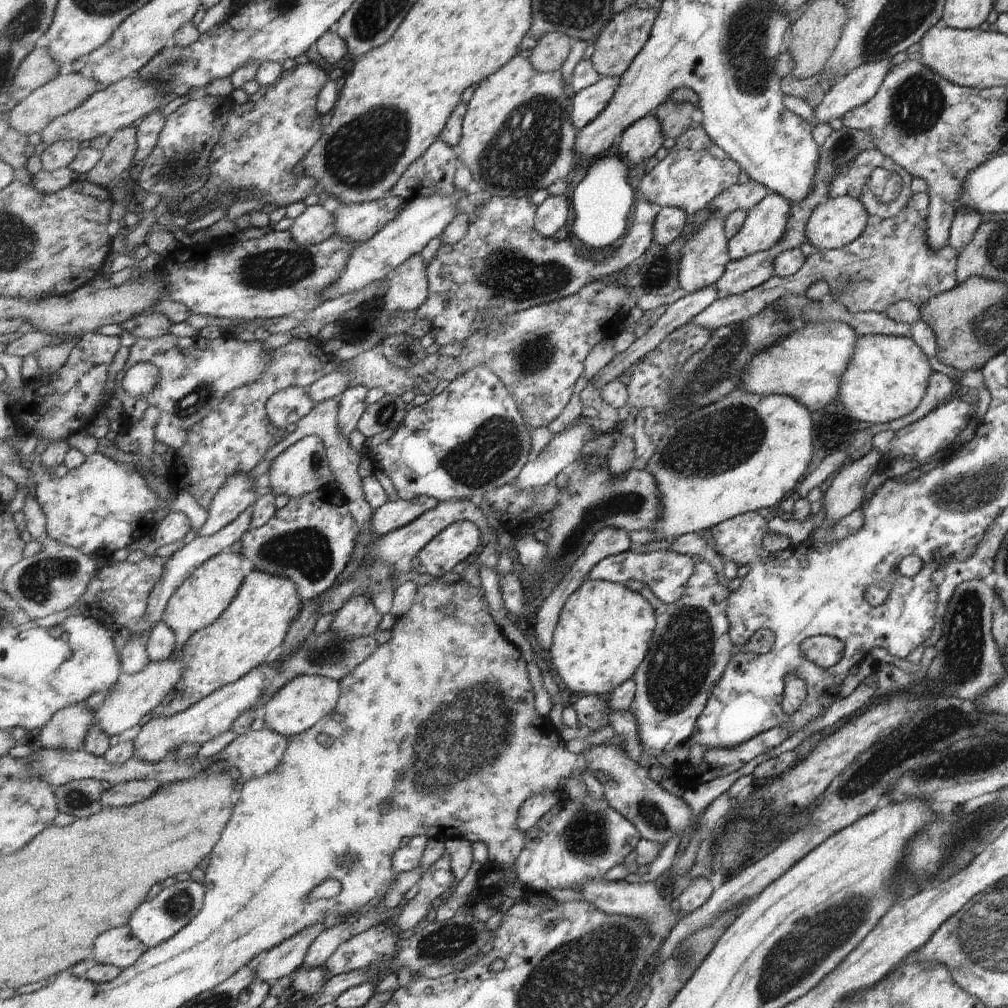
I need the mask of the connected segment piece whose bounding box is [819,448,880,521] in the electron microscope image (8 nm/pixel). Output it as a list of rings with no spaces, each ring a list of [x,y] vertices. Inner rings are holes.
[[[869,449],[861,458],[841,465],[823,486],[820,505],[825,508],[825,518],[836,521],[856,511],[863,499],[867,479],[879,464],[880,452]]]

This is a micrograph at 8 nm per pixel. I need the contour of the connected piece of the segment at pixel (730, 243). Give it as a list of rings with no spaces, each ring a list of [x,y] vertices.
[[[769,192],[746,211],[741,228],[726,239],[730,260],[739,260],[775,246],[784,234],[789,205],[782,196]]]

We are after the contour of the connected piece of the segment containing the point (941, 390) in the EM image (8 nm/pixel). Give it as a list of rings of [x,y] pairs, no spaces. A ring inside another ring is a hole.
[[[931,371],[927,377],[925,392],[919,404],[908,415],[892,420],[890,430],[895,432],[901,427],[925,416],[930,410],[950,398],[955,390],[956,384],[954,384],[954,381],[942,373]]]

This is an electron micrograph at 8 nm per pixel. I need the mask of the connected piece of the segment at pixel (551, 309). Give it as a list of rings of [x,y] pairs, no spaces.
[[[635,263],[628,268],[622,283],[615,279],[593,281],[566,299],[513,313],[511,326],[499,336],[499,340],[476,332],[463,342],[457,357],[432,353],[413,368],[400,369],[373,348],[359,353],[347,360],[348,369],[353,371],[350,387],[363,385],[368,389],[381,388],[387,395],[403,396],[409,390],[417,392],[418,384],[423,379],[438,378],[452,383],[477,365],[485,364],[512,393],[529,429],[549,426],[571,402],[575,382],[585,370],[585,360],[591,348],[605,338],[618,336],[623,331],[624,320],[631,308],[635,308],[639,298],[647,293],[640,270],[639,264]]]

